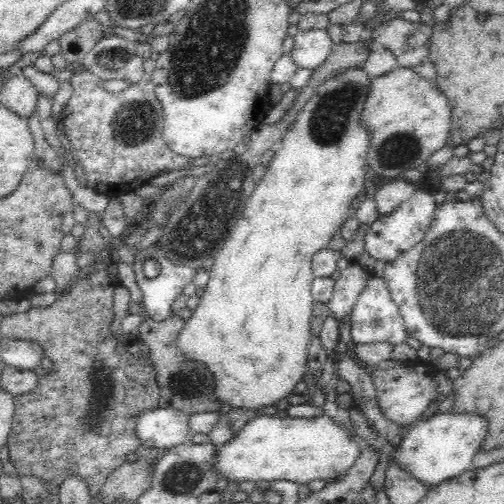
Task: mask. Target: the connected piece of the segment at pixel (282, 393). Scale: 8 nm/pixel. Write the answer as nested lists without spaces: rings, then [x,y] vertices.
[[[363,67],[348,68],[327,81],[319,84],[312,98],[300,109],[295,116],[295,121],[289,126],[281,139],[281,144],[275,148],[275,154],[269,162],[263,178],[255,184],[252,194],[246,200],[246,204],[234,230],[226,238],[224,246],[213,258],[213,264],[209,271],[209,281],[203,288],[204,293],[199,298],[197,307],[192,310],[192,316],[185,321],[185,326],[177,337],[177,348],[193,362],[200,362],[213,375],[216,381],[215,398],[221,402],[221,406],[228,403],[232,409],[259,410],[267,406],[285,405],[286,399],[292,396],[295,385],[304,380],[306,366],[308,365],[308,346],[313,336],[311,334],[311,318],[313,312],[313,294],[311,293],[312,280],[316,277],[312,270],[312,256],[322,248],[328,246],[330,239],[339,232],[342,224],[348,218],[350,202],[354,198],[363,195],[364,182],[366,182],[366,168],[368,168],[368,143],[371,142],[369,130],[360,123],[360,114],[364,110],[364,102],[368,96],[371,76]]]

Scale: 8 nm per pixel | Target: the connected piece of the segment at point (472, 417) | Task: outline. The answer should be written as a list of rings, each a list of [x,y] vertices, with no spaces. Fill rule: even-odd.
[[[434,413],[409,426],[391,460],[427,486],[434,486],[460,476],[472,468],[473,457],[488,434],[488,421],[476,413]]]

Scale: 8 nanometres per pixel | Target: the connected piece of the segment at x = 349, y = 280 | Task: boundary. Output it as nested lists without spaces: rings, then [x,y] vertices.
[[[357,262],[351,264],[335,280],[335,286],[331,299],[327,302],[329,314],[343,322],[355,305],[358,295],[365,290],[368,279],[373,272],[360,266]]]

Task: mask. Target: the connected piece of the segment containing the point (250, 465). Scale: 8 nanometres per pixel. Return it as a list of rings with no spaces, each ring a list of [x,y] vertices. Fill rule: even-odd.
[[[257,415],[251,418],[244,427],[228,442],[216,447],[215,470],[229,482],[288,480],[296,484],[307,484],[322,479],[332,482],[346,472],[356,463],[363,445],[355,438],[352,439],[342,426],[327,415],[316,418],[287,417],[280,418],[272,415]]]

